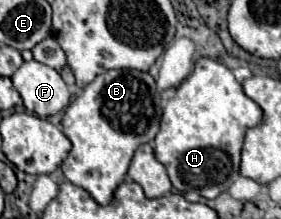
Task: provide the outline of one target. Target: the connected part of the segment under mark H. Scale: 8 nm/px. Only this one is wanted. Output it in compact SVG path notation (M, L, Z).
M201 57L163 111L161 129L155 137L155 157L165 165L177 191L195 191L205 199L215 199L239 177L245 131L261 121L261 107L243 93L231 69L215 59Z

